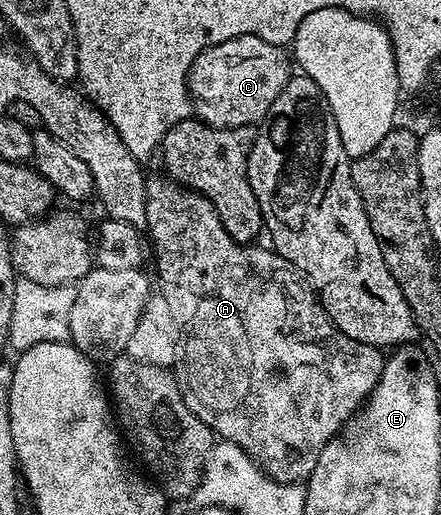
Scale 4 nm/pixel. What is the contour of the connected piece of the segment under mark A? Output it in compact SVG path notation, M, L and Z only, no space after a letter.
M149 176L144 183L144 190L148 196L146 203L146 233L150 238L150 245L156 248L156 277L160 280L158 292L164 296L166 303L170 303L170 312L174 315L174 323L180 332L180 352L178 354L178 380L180 393L184 396L186 407L202 419L217 438L233 441L246 455L250 455L253 461L264 472L271 475L276 481L289 483L303 482L314 471L318 463L318 457L330 443L330 439L339 433L356 410L367 402L368 397L374 391L378 379L384 370L385 354L377 346L367 345L358 339L350 339L328 318L327 311L316 296L316 290L312 288L311 281L271 247L259 249L256 243L241 243L235 241L222 227L222 219L218 211L214 211L214 203L206 199L200 193L192 189L186 189L183 185L177 185L167 176Z

